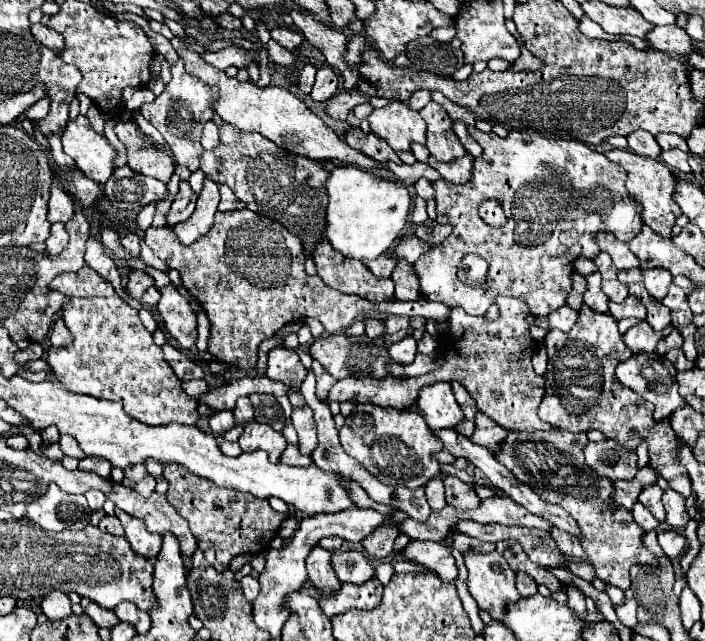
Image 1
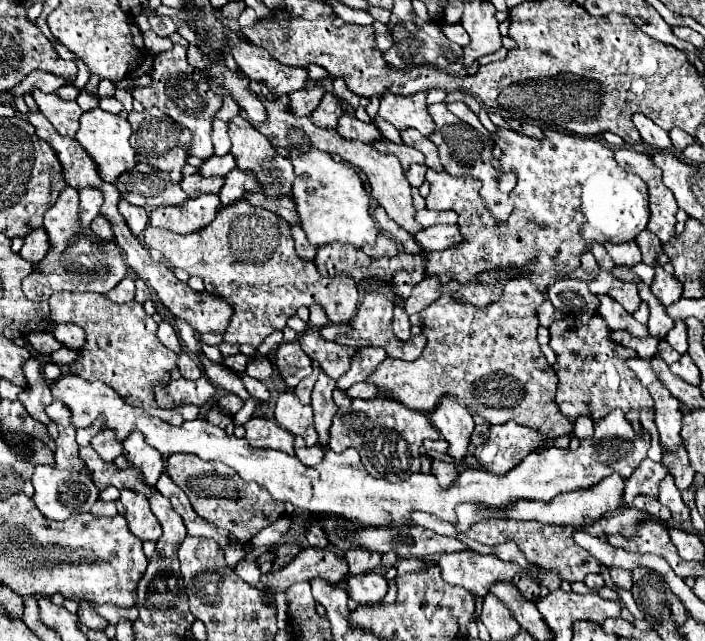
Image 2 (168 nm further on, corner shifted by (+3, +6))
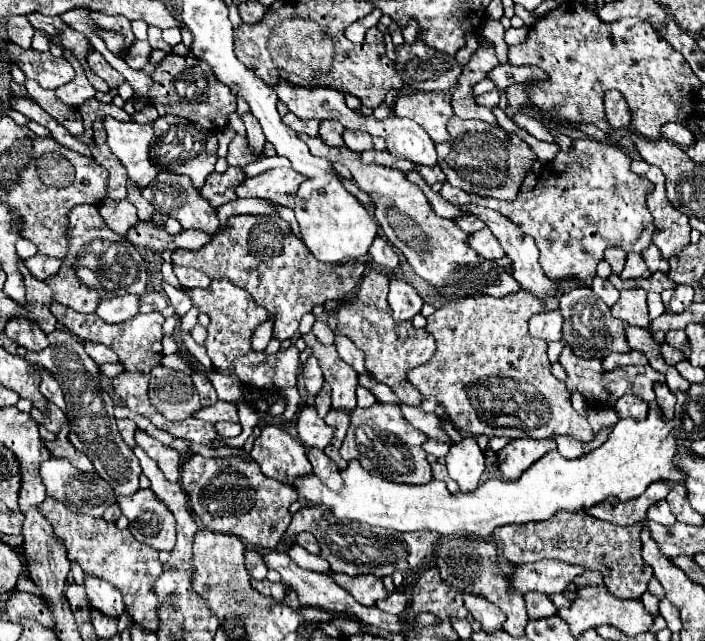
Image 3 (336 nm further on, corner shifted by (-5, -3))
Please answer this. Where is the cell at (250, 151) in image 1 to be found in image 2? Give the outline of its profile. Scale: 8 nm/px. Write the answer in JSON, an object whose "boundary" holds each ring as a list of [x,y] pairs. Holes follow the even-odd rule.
{"boundary":[[[237,116],[229,122],[229,138],[231,138],[231,154],[237,160],[239,170],[251,170],[257,180],[265,186],[263,194],[267,196],[281,196],[281,194],[291,194],[291,182],[293,182],[293,166],[289,158],[277,154],[271,146],[271,142],[257,132],[257,128],[245,120],[243,116]]]}

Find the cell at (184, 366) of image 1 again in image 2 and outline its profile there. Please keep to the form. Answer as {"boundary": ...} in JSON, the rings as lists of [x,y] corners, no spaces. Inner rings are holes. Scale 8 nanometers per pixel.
{"boundary":[[[187,352],[179,354],[177,366],[179,366],[179,370],[181,370],[181,376],[183,376],[185,380],[199,380],[199,378],[201,378],[199,364],[197,364],[197,360],[195,360],[191,354],[187,354]]]}

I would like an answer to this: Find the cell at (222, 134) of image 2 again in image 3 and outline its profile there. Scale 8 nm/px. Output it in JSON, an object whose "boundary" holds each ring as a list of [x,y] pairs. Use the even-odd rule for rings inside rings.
{"boundary":[[[235,135],[229,143],[229,153],[227,153],[227,161],[229,165],[247,165],[251,161],[255,161],[251,157],[251,149],[247,149],[247,139],[245,135]]]}

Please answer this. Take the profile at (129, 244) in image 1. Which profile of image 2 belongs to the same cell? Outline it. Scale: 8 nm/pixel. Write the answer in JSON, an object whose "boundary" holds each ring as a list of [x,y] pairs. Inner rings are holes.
{"boundary":[[[121,196],[121,198],[119,198],[119,212],[121,212],[123,218],[127,220],[127,224],[129,224],[131,232],[133,232],[135,236],[139,236],[139,234],[145,230],[145,226],[147,226],[147,212],[145,212],[141,206],[131,206],[131,204]]]}

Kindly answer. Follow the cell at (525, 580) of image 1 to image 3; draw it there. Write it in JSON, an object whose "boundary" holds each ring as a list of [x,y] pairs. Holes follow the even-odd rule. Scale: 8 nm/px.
{"boundary":[[[525,593],[525,603],[527,603],[527,613],[531,619],[541,619],[541,617],[549,617],[555,615],[555,605],[551,603],[551,599],[547,595],[541,593]]]}

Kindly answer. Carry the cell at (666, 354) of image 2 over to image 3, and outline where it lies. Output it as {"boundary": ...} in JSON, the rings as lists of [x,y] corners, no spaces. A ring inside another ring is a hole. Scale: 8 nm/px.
{"boundary":[[[663,343],[661,345],[661,355],[663,355],[663,359],[665,359],[665,363],[667,365],[677,365],[679,361],[685,361],[685,355],[681,353],[681,351],[677,351],[677,349],[673,349],[671,345],[667,345],[667,343]]]}

